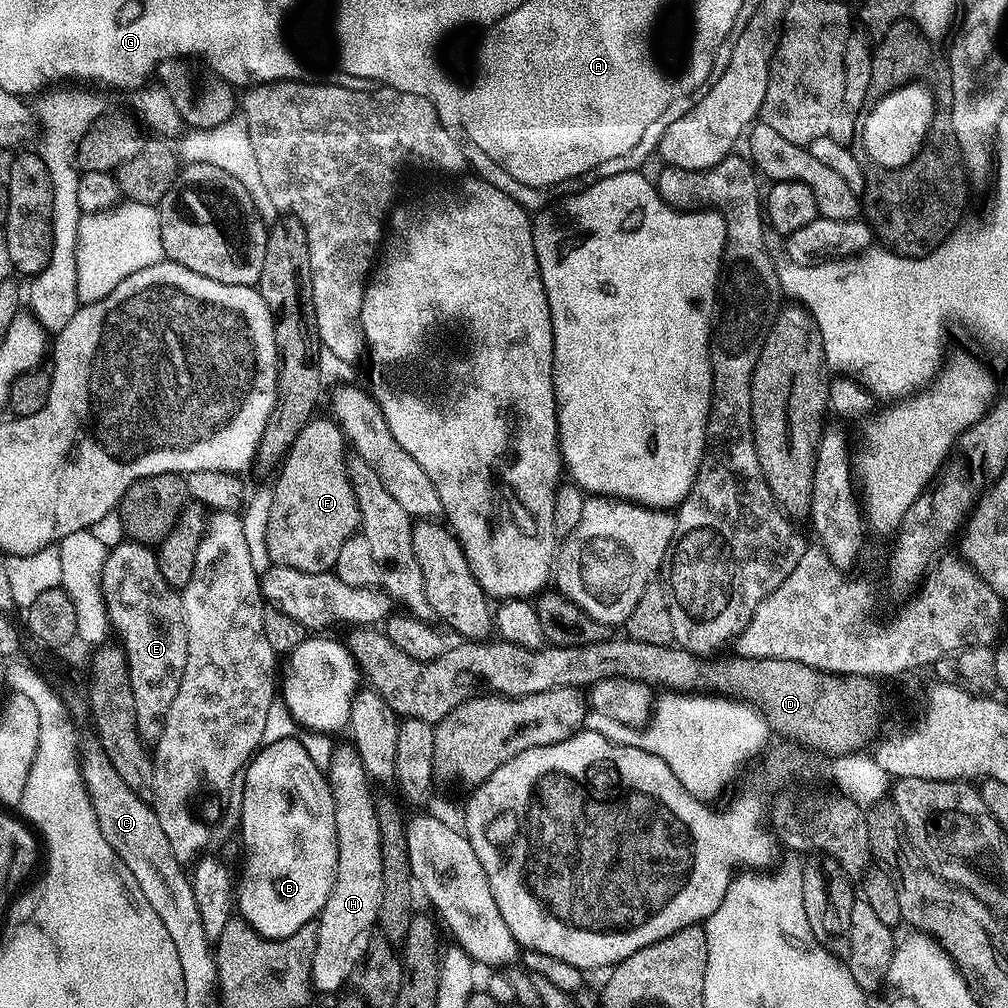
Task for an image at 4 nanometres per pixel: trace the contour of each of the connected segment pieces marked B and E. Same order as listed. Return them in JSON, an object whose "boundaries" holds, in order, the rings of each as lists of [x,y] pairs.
{"boundaries":[[[[289,738],[264,744],[248,761],[243,773],[238,836],[244,839],[244,873],[238,876],[238,912],[267,940],[281,940],[313,923],[326,906],[338,866],[334,826],[334,798],[328,777],[312,760],[309,749]]],[[[130,539],[107,553],[101,584],[109,622],[120,634],[118,638],[128,659],[138,734],[144,741],[154,742],[162,734],[170,702],[174,702],[182,670],[186,670],[186,622],[181,593],[162,578],[156,552],[149,545]]]]}

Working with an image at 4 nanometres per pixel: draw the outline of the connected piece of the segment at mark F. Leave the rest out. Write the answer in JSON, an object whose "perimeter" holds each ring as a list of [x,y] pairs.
{"perimeter":[[[313,418],[302,426],[298,438],[290,446],[284,463],[278,469],[280,477],[270,488],[272,501],[266,510],[268,521],[264,524],[264,548],[275,566],[290,566],[290,570],[302,570],[306,574],[331,572],[336,567],[338,550],[342,542],[357,533],[360,528],[360,511],[354,498],[354,490],[348,481],[346,465],[346,437],[335,419]]]}

